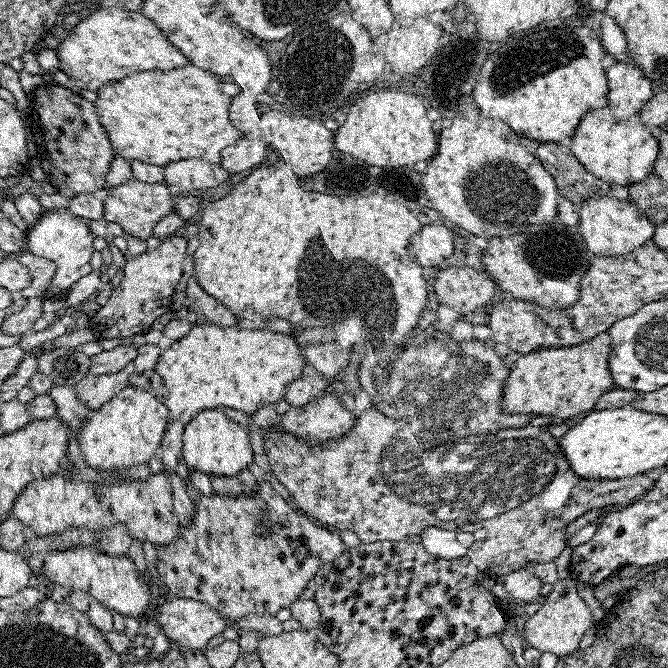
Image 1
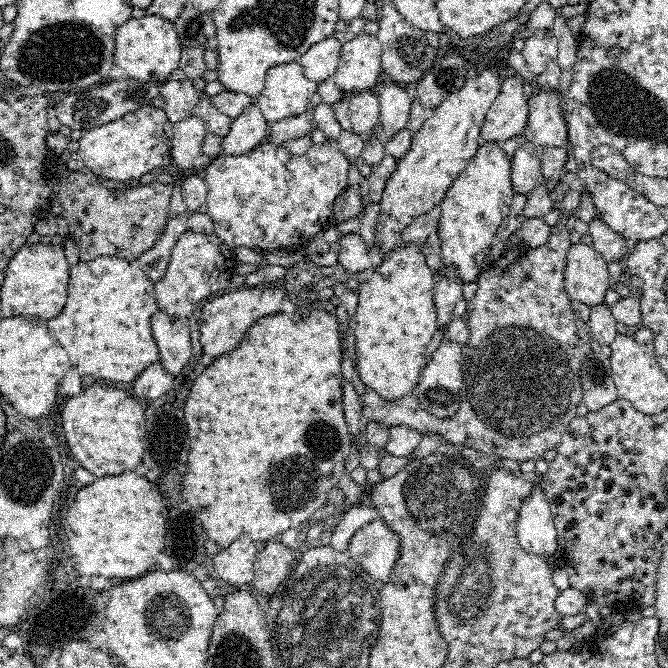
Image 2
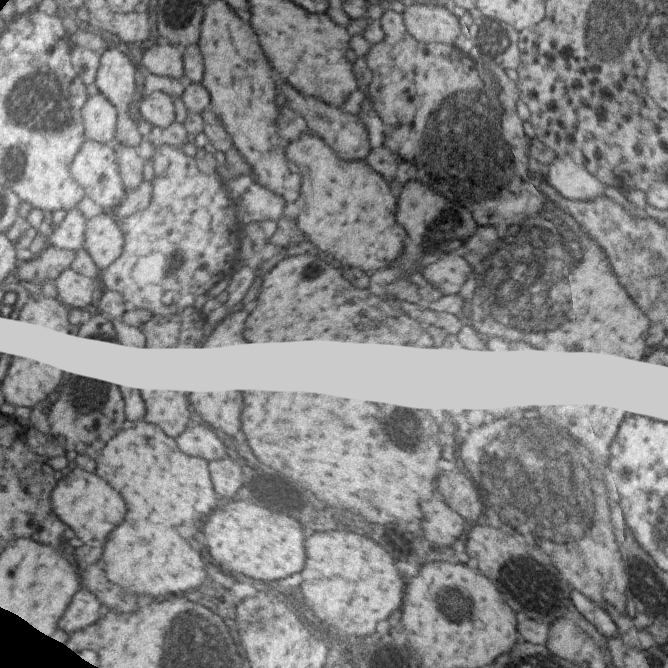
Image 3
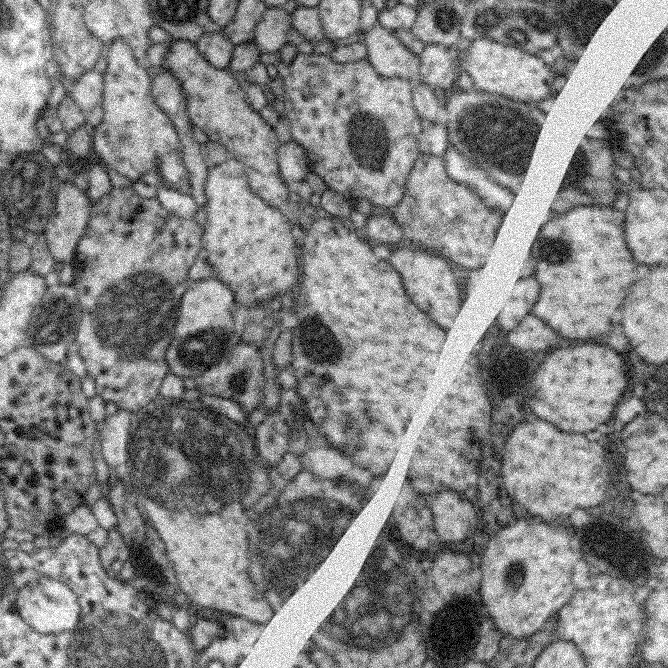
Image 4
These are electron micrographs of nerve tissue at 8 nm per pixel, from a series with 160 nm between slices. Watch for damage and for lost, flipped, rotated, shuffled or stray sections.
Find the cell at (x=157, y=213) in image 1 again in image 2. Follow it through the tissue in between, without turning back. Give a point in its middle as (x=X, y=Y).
(x=200, y=264)

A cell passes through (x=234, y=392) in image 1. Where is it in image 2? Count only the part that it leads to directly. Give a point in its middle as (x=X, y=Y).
(x=397, y=315)

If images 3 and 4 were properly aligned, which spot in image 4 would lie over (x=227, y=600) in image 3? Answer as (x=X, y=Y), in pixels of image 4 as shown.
(x=647, y=396)

